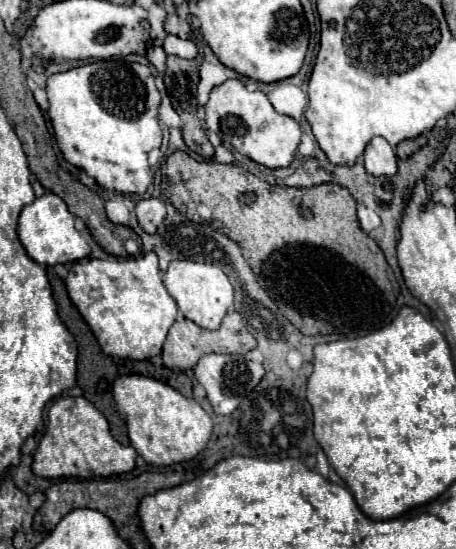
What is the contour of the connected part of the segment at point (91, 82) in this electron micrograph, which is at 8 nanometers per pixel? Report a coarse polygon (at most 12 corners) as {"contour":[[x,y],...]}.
{"contour":[[96,61],[46,81],[64,159],[144,193],[162,143],[146,65]]}

